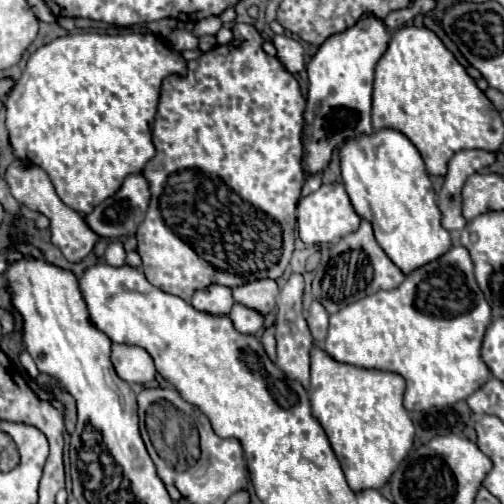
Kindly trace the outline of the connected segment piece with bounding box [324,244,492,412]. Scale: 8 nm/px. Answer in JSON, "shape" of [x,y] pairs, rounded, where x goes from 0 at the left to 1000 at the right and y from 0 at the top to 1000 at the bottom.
{"shape":[[[897,488],[885,504],[877,504],[873,512],[841,524],[837,532],[813,540],[806,548],[806,556],[782,571],[782,575],[750,575],[734,587],[722,587],[718,595],[706,595],[702,603],[690,603],[687,611],[655,623],[651,671],[643,679],[643,694],[667,710],[671,718],[687,718],[687,722],[702,722],[702,726],[718,726],[718,730],[746,730],[746,734],[770,734],[770,738],[786,738],[794,746],[806,750],[806,794],[802,794],[802,810],[806,813],[833,813],[833,817],[849,817],[853,810],[877,810],[877,806],[893,806],[893,802],[905,802],[913,794],[925,794],[933,782],[940,782],[944,774],[952,774],[968,754],[972,754],[972,730],[960,722],[956,706],[952,706],[952,687],[956,687],[956,671],[960,671],[960,659],[968,651],[976,635],[976,611],[972,603],[964,599],[944,552],[940,552],[940,524],[937,524],[937,512],[929,504],[929,496],[921,488]]]}

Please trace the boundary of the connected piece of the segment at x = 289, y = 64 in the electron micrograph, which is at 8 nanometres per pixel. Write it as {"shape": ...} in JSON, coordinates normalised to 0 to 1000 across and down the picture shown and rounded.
{"shape":[[[544,71],[540,83],[548,91],[548,115],[575,147],[591,147],[603,139],[603,99],[591,79],[575,71]]]}

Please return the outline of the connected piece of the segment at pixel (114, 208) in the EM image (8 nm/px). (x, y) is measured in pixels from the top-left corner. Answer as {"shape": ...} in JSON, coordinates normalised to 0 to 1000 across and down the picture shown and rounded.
{"shape":[[[258,345],[242,373],[171,429],[171,444],[206,472],[250,472],[270,460],[298,405],[298,365],[282,345]]]}

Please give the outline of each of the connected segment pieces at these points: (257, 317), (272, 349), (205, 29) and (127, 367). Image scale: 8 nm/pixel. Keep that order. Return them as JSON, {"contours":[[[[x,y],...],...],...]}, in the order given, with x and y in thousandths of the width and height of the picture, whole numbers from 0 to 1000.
{"contours":[[[[464,603],[460,619],[456,619],[456,635],[464,643],[464,651],[480,663],[508,663],[520,643],[524,643],[524,627],[496,615],[496,611],[480,611],[480,603]]],[[[532,651],[520,667],[520,683],[524,683],[524,694],[532,702],[532,710],[544,718],[548,714],[548,675],[544,675],[544,651]]],[[[413,32],[397,42],[391,42],[385,52],[385,63],[393,71],[401,67],[417,67],[417,71],[429,71],[433,60],[440,56],[440,42],[435,32]]],[[[222,683],[222,722],[242,754],[254,762],[298,762],[306,758],[310,730],[306,714],[286,690]]]]}

